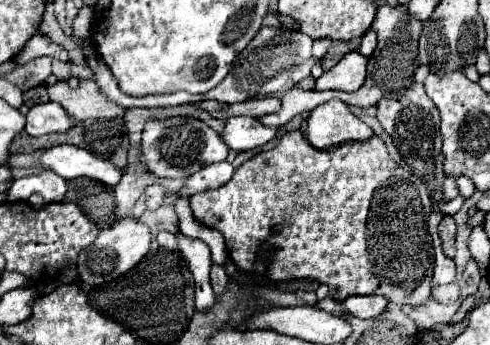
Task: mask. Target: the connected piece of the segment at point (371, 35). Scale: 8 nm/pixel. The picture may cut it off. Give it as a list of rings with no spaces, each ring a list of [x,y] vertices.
[[[369,28],[363,36],[361,36],[361,42],[359,42],[359,52],[363,56],[371,56],[371,52],[375,50],[375,44],[377,44],[377,34],[373,28]]]

